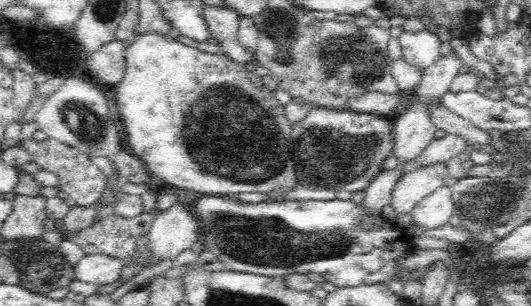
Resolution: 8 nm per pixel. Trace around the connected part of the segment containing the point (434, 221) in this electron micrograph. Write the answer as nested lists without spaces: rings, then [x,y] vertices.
[[[441,185],[431,196],[421,200],[411,213],[411,226],[416,225],[423,230],[435,230],[450,222],[454,216],[455,205],[450,188]]]

